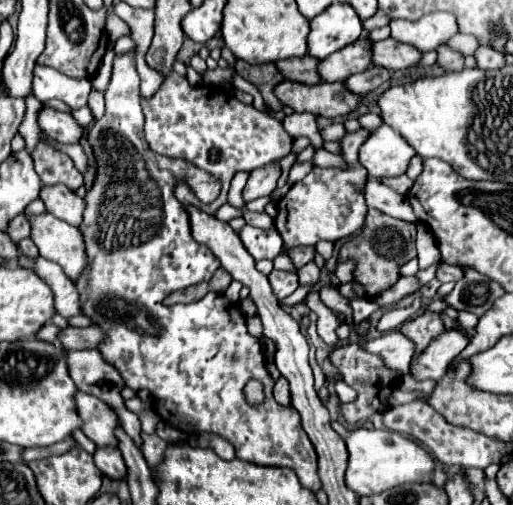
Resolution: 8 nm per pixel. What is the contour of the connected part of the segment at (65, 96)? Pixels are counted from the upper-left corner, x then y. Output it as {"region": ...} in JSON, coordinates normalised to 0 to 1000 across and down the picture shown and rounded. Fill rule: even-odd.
{"region":[[[70,131],[66,135],[66,190],[78,202],[113,194],[125,206],[136,210],[136,218],[160,214],[172,206],[172,186],[179,178],[172,154],[136,154],[121,143],[109,143],[94,131]]]}

